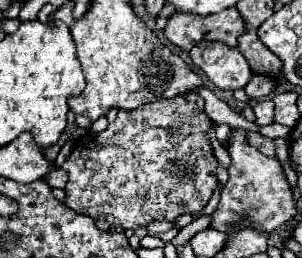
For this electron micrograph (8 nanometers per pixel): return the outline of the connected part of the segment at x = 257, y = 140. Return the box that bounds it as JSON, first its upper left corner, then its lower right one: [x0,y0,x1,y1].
[247,132,275,156]

